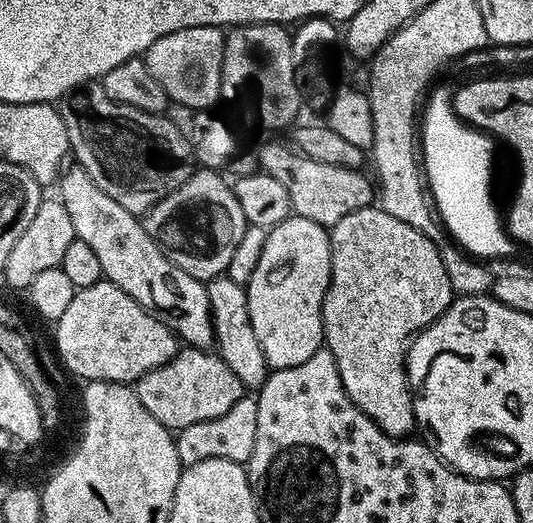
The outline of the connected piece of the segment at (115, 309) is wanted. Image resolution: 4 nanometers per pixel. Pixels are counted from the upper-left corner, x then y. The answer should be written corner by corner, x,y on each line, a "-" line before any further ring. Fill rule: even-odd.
107,281
79,288
54,327
61,361
84,381
132,385
150,369
174,358
178,350
178,340
169,327
142,309
130,293
122,293
118,285

